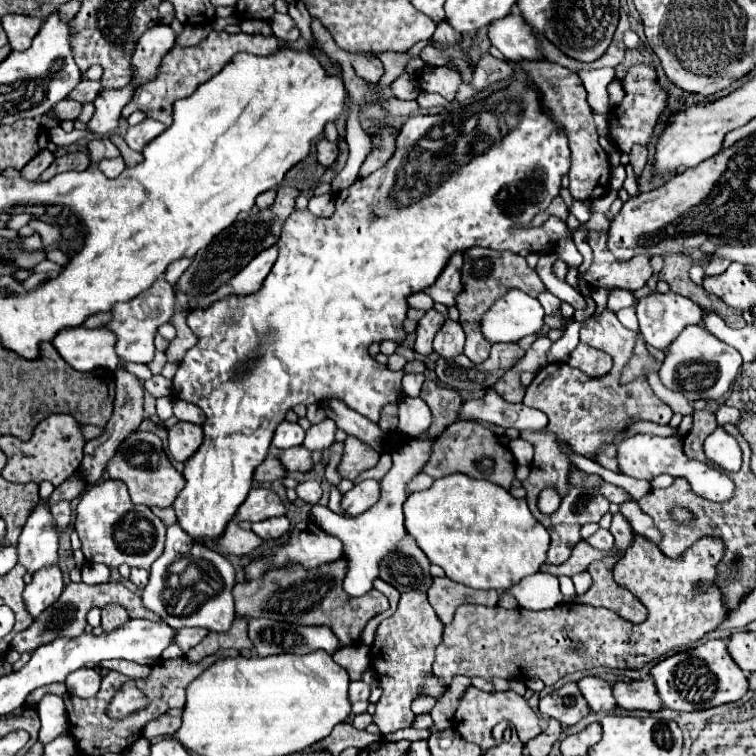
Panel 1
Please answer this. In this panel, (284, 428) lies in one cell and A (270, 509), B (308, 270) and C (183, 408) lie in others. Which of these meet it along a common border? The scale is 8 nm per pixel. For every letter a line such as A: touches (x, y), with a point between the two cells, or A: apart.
A: apart
B: touches (274, 432)
C: apart

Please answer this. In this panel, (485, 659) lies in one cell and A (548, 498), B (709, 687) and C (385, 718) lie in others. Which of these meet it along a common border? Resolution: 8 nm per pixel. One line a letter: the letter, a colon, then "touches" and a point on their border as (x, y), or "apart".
A: apart
B: touches (686, 648)
C: touches (435, 647)

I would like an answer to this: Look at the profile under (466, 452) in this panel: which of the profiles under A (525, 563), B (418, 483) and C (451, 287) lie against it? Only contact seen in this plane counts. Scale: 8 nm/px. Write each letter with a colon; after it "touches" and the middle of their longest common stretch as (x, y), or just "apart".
A: touches (474, 477)
B: touches (427, 474)
C: apart

